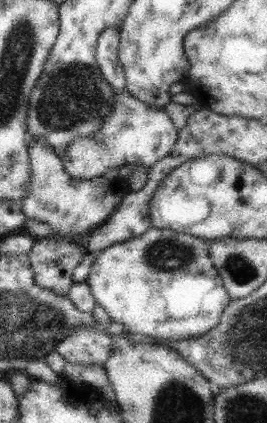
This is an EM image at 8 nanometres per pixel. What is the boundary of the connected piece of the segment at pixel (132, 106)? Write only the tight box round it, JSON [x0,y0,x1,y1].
[61,89,178,181]

